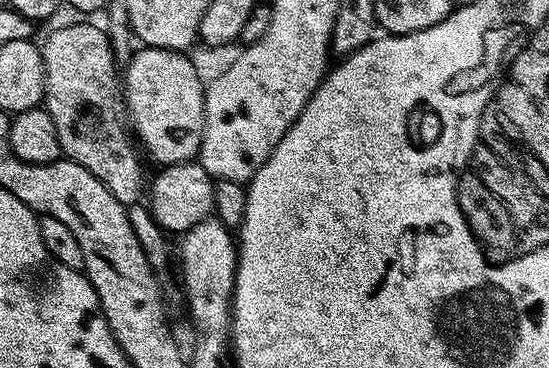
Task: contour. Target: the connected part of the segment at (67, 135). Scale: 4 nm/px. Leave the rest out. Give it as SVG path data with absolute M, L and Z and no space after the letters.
M64 25L42 41L42 52L42 105L50 119L54 119L54 127L58 127L63 156L86 167L86 171L90 171L90 175L94 175L94 179L98 179L98 183L118 199L118 203L126 207L141 204L146 193L146 177L144 181L144 169L136 154L137 146L130 133L128 138L116 110L118 64L105 30L100 25Z

